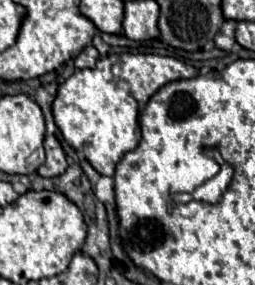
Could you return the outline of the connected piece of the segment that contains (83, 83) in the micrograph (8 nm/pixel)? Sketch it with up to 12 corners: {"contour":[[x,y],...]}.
{"contour":[[112,54],[54,100],[66,142],[102,174],[140,142],[150,96],[198,70]]}

